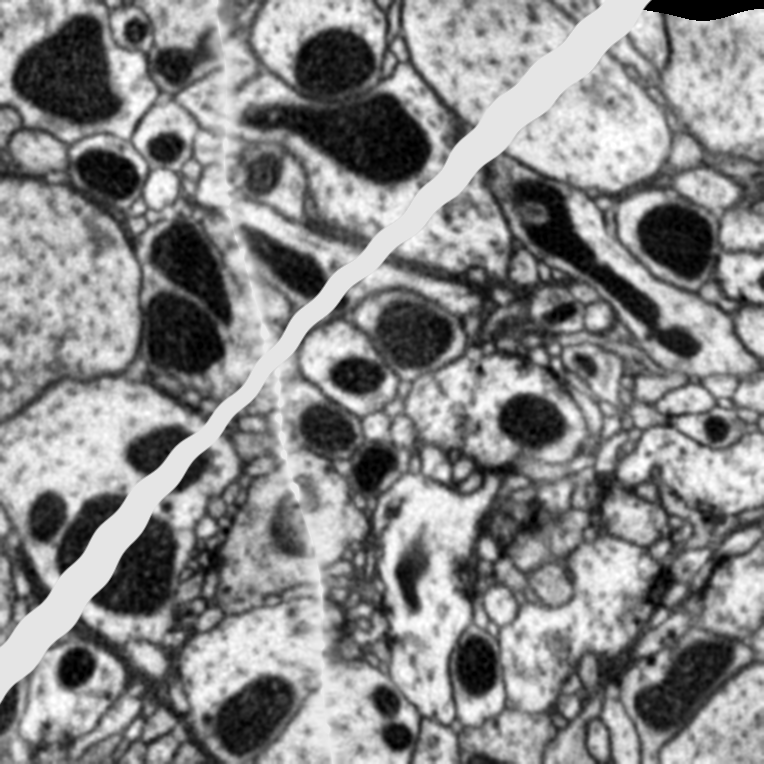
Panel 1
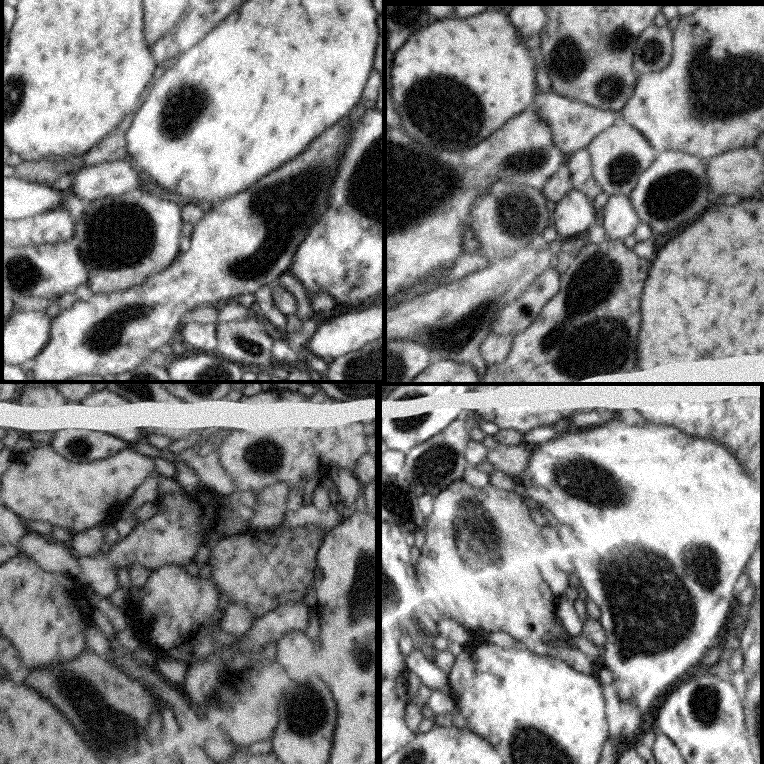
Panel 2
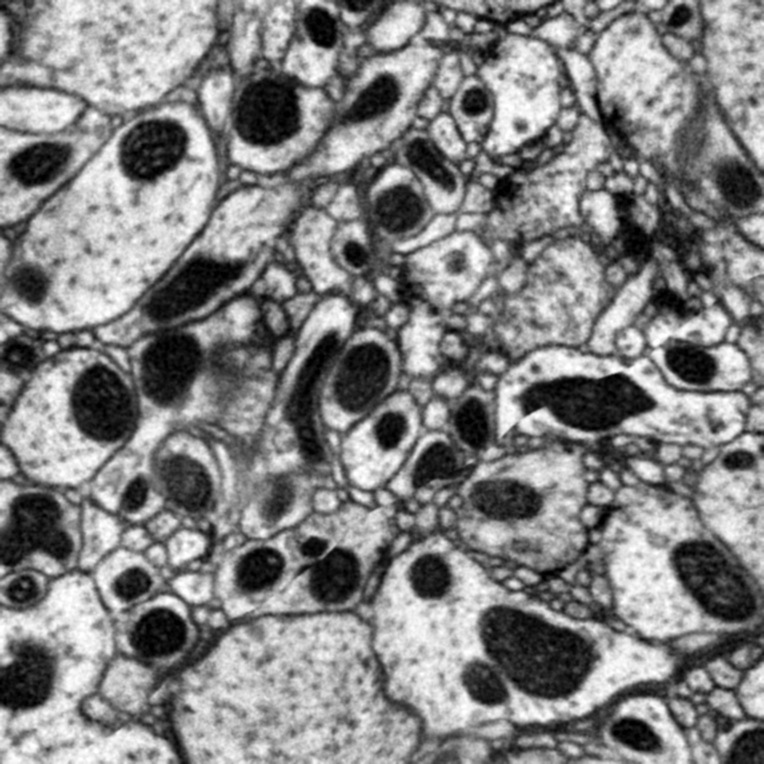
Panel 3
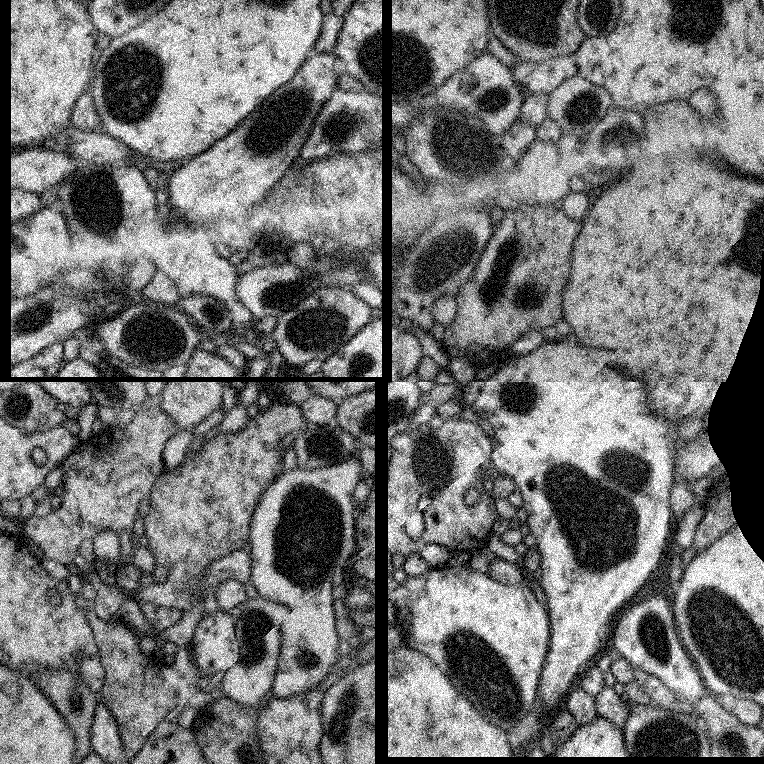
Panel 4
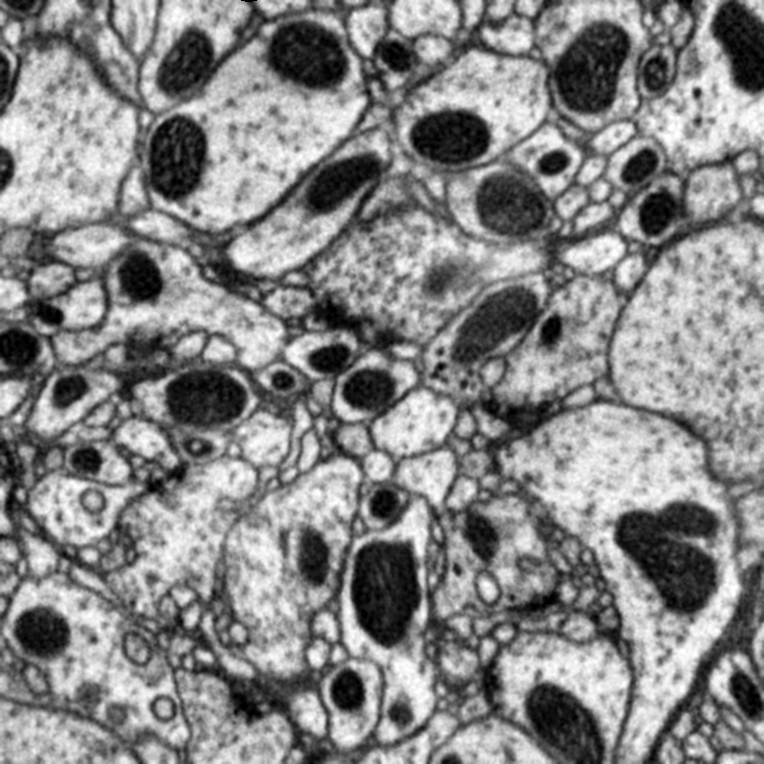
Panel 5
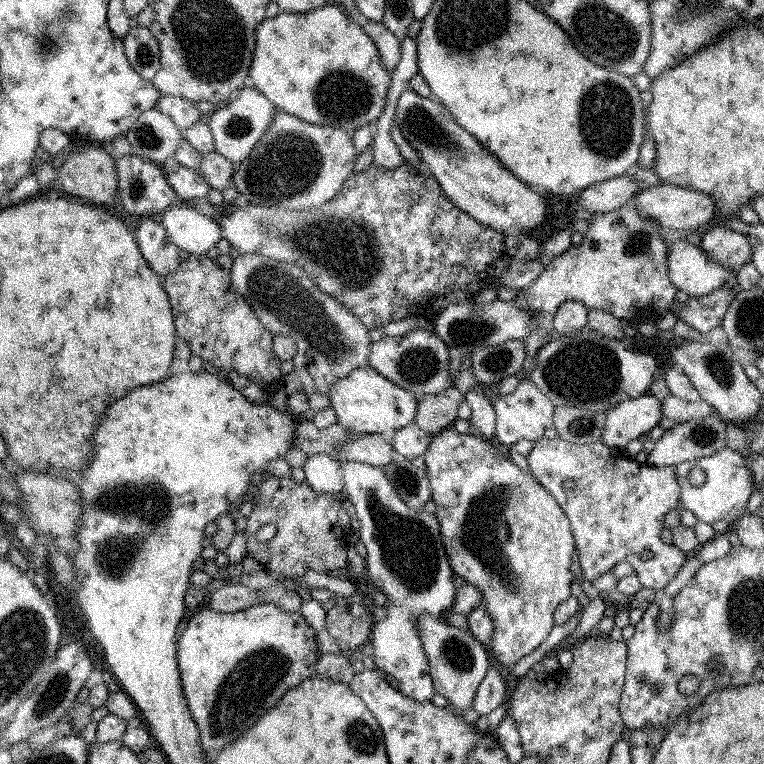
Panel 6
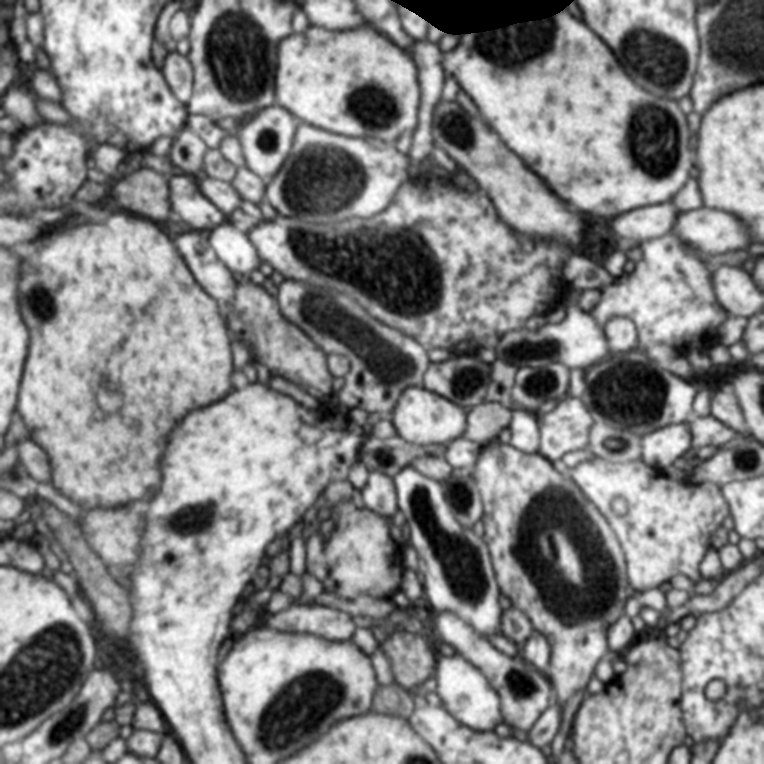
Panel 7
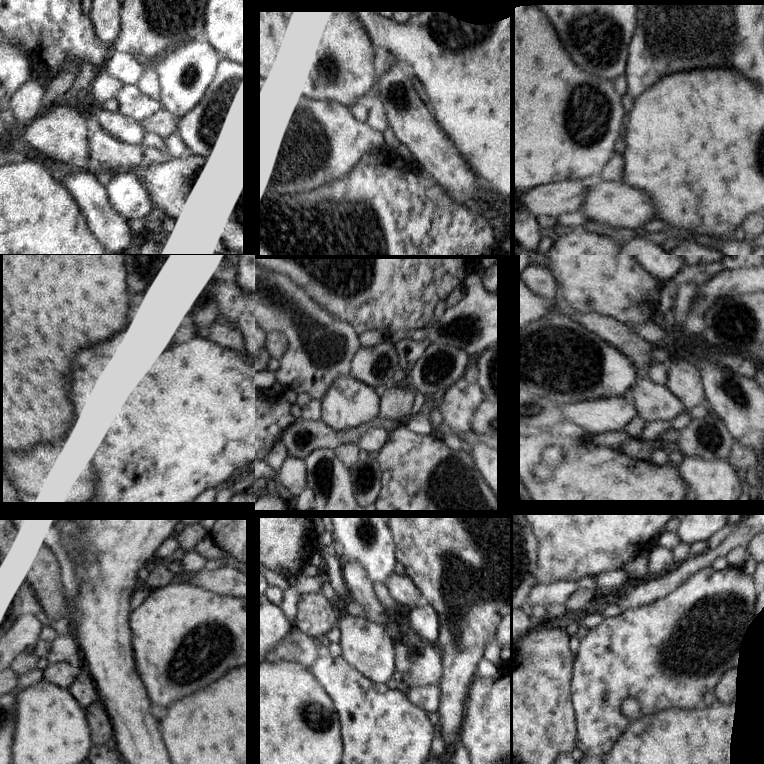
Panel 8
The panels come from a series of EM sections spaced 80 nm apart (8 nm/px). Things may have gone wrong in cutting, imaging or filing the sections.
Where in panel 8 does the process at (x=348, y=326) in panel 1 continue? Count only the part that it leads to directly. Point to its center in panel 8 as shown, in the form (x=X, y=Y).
(x=344, y=404)

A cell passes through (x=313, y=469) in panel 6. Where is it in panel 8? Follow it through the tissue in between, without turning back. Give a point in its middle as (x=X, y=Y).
(x=292, y=474)

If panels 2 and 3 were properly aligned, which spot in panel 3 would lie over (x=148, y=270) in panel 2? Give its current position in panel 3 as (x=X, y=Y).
(x=289, y=142)

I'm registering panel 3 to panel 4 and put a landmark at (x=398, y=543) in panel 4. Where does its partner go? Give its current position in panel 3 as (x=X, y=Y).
(x=582, y=481)

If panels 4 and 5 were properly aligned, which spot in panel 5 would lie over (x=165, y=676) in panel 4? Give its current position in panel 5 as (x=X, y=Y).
(x=250, y=730)

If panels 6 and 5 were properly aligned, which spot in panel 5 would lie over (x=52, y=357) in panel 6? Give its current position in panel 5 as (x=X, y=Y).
(x=734, y=384)

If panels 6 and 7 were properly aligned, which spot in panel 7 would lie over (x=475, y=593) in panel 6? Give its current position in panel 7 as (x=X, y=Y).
(x=532, y=616)

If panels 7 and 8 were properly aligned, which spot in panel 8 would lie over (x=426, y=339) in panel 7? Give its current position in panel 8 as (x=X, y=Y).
(x=356, y=318)

